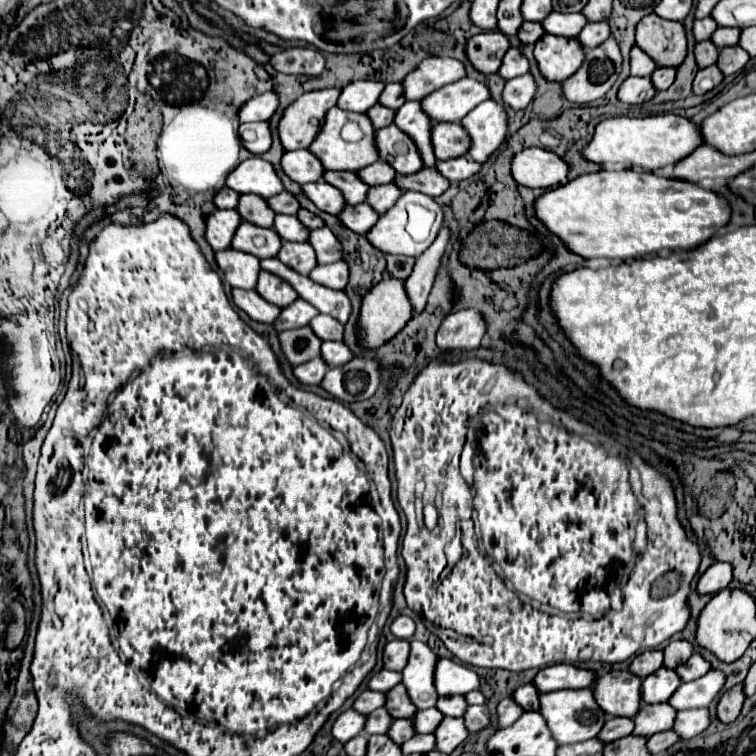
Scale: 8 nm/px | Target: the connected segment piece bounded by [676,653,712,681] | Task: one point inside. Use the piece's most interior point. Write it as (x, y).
(696, 666)

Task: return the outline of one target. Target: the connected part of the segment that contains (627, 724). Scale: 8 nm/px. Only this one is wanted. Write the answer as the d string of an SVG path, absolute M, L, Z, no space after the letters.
M612 717L612 719L608 719L608 725L604 725L604 733L600 733L600 739L606 743L612 743L616 739L628 737L632 731L634 731L634 719Z

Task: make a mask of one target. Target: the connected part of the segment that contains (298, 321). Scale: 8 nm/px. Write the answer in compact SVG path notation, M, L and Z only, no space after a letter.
M298 299L296 303L288 305L282 309L278 321L274 323L274 327L278 331L284 331L284 329L298 329L298 327L304 327L308 325L314 317L318 315L318 311L314 309L314 305L310 305L308 301L304 299Z

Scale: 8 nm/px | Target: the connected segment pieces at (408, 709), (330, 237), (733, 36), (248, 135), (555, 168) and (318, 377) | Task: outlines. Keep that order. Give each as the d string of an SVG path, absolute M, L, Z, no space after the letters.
M396 685L396 689L388 691L388 705L386 705L386 709L392 715L412 715L412 717L418 711L404 685Z
M328 227L310 231L308 243L316 249L316 257L318 257L320 265L334 263L334 261L342 259L342 245L340 245L338 237Z
M718 27L716 33L712 35L712 43L716 47L732 47L732 45L738 45L740 41L740 29L732 29L732 27Z
M268 121L262 123L242 123L240 137L248 151L254 155L262 155L272 147L272 129Z
M530 147L514 155L512 175L520 185L552 189L568 181L570 165L554 151Z
M316 357L312 361L306 361L298 367L294 367L294 377L306 385L320 385L328 369L330 369L328 363L322 357Z

